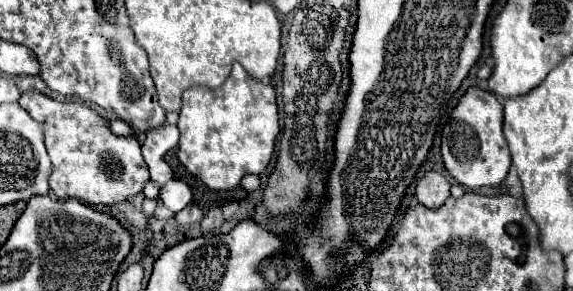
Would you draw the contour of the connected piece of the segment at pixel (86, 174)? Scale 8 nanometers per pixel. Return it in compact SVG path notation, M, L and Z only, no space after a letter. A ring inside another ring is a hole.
M29 91L23 93L19 99L19 105L35 119L41 123L43 127L43 137L45 137L45 147L47 153L53 161L53 171L49 177L49 187L51 191L59 197L59 199L79 199L81 203L87 205L113 205L119 201L127 201L131 197L135 197L137 193L143 191L145 181L149 179L149 171L147 165L141 157L141 143L137 137L117 137L111 133L109 129L109 121L103 119L97 111L89 109L87 105L81 103L61 103L55 101L39 91ZM76 153L91 153L91 161L87 161L87 155L76 159Z

